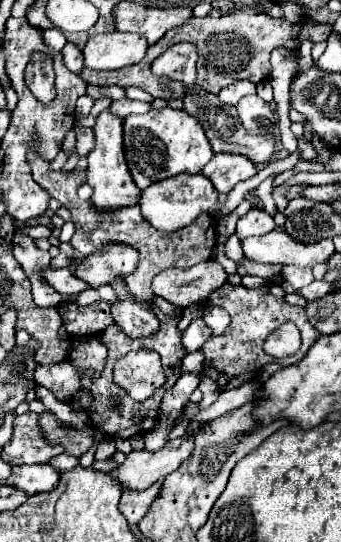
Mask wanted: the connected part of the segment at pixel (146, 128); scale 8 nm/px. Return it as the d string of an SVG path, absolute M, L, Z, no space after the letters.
M163 107L149 109L143 115L127 115L123 119L123 141L129 171L139 189L179 173L199 173L213 157L213 149L203 127L183 109Z

